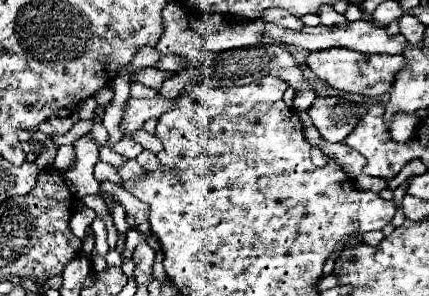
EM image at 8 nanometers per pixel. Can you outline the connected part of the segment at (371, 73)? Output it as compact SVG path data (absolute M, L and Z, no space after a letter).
M328 48L318 50L306 56L304 64L314 72L314 76L340 92L354 92L362 96L380 96L390 92L390 84L394 84L394 72L406 64L402 56L390 56L390 54L362 54L348 48Z

